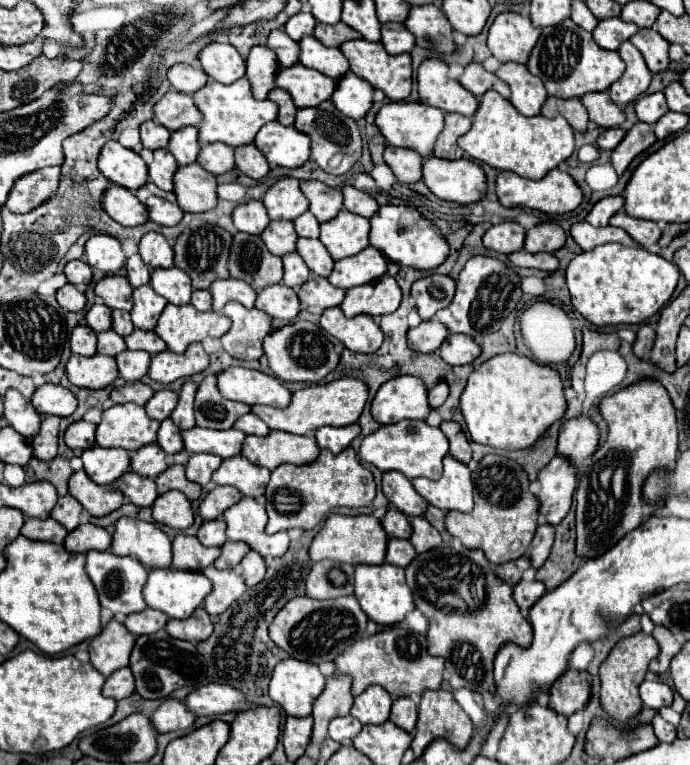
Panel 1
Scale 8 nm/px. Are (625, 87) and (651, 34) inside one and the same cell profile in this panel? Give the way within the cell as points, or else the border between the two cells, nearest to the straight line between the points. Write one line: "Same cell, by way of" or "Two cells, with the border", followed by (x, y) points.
Two cells, with the border (629, 40), (643, 54), (644, 60), (647, 62), (647, 67), (652, 71), (652, 73)

